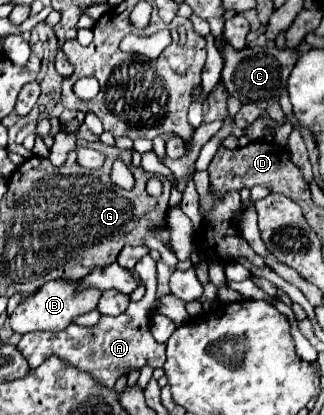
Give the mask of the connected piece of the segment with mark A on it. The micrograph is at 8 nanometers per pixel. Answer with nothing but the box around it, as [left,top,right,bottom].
[16,254,166,388]

